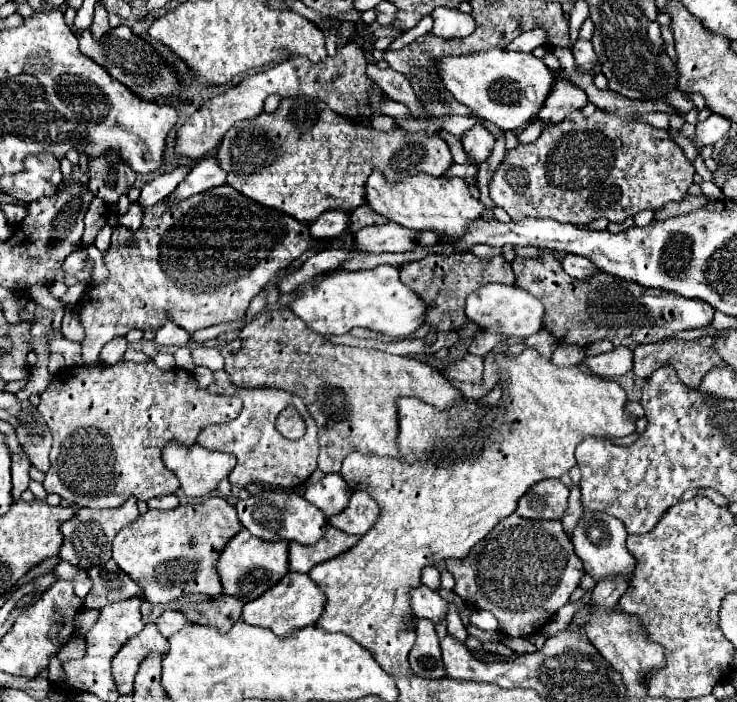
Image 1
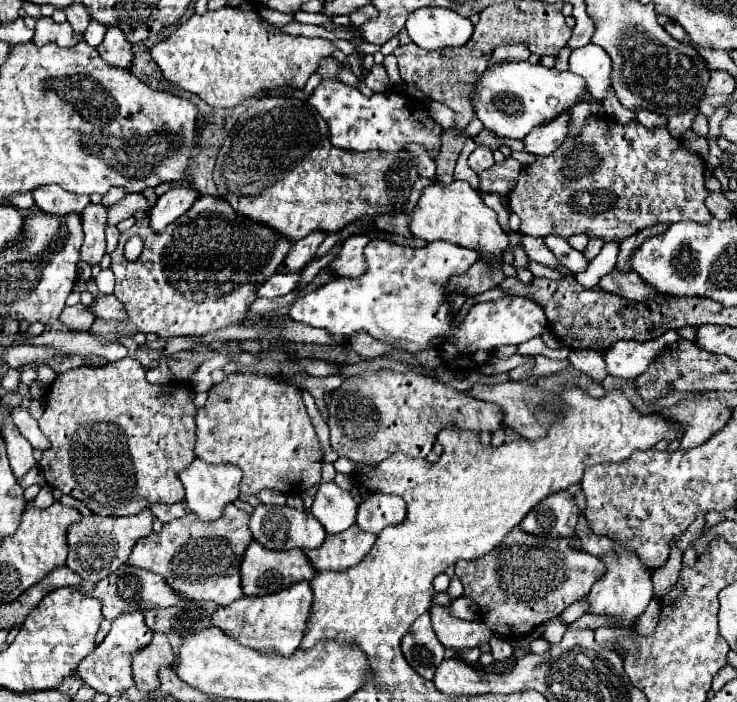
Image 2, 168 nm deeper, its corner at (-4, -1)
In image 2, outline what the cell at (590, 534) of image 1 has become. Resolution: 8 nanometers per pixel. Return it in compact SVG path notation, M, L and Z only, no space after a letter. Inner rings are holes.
M614 542L614 546L616 546L616 552L610 552L600 558L606 564L606 574L592 586L592 590L586 598L588 600L586 612L612 618L610 628L634 630L636 620L644 614L644 610L648 608L648 604L652 600L652 580L650 580L648 568L632 552L628 552L618 542Z

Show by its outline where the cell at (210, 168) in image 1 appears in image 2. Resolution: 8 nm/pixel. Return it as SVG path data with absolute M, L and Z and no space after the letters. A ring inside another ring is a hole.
M186 186L170 188L166 194L162 194L156 202L156 206L150 210L150 228L154 234L164 232L168 224L176 222L196 200L196 192Z

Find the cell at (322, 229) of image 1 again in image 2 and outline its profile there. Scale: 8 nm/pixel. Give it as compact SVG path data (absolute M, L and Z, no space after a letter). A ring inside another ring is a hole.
M316 232L316 234L308 234L308 238L298 240L292 246L288 258L284 258L284 262L280 264L278 272L302 272L306 268L306 264L314 258L314 254L324 238L326 238L326 234Z

